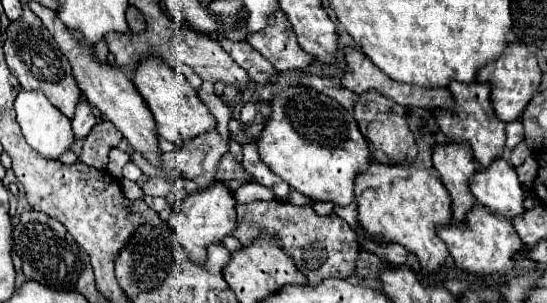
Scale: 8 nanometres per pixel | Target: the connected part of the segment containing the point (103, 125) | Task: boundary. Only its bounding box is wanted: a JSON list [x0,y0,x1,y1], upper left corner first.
[80,120,122,170]

